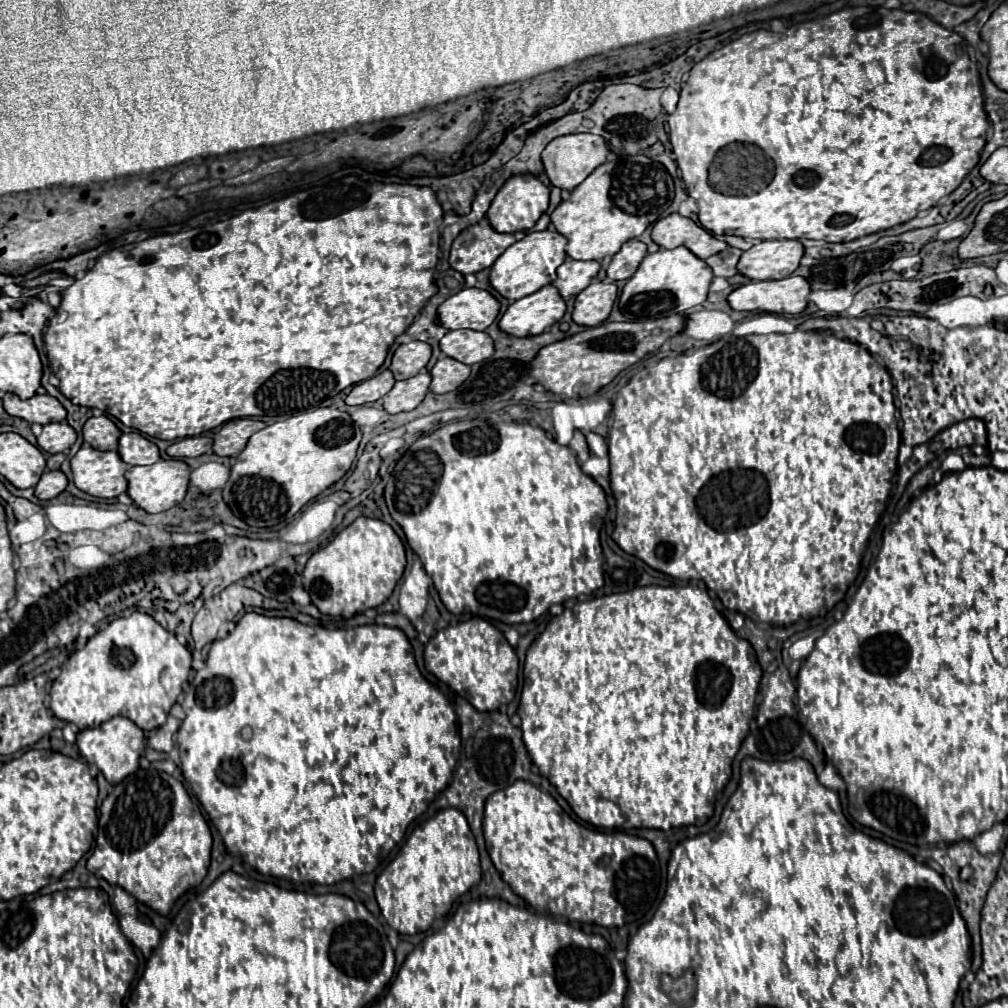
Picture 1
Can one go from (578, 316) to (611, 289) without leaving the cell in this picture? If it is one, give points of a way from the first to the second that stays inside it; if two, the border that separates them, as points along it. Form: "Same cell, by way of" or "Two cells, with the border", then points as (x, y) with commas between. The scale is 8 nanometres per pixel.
Same cell, by way of (580, 317), (601, 316)

